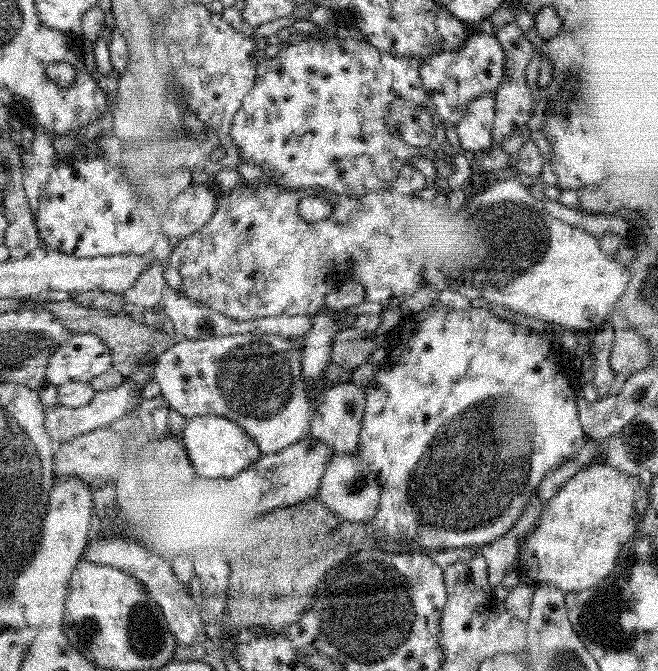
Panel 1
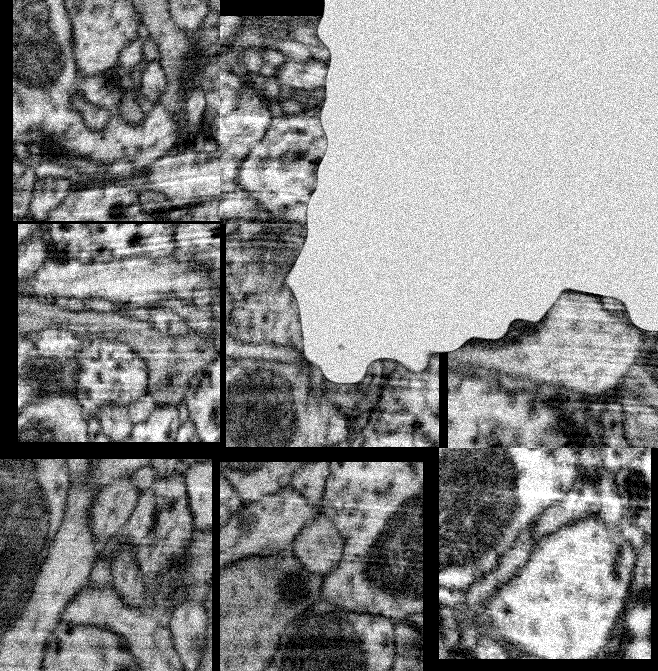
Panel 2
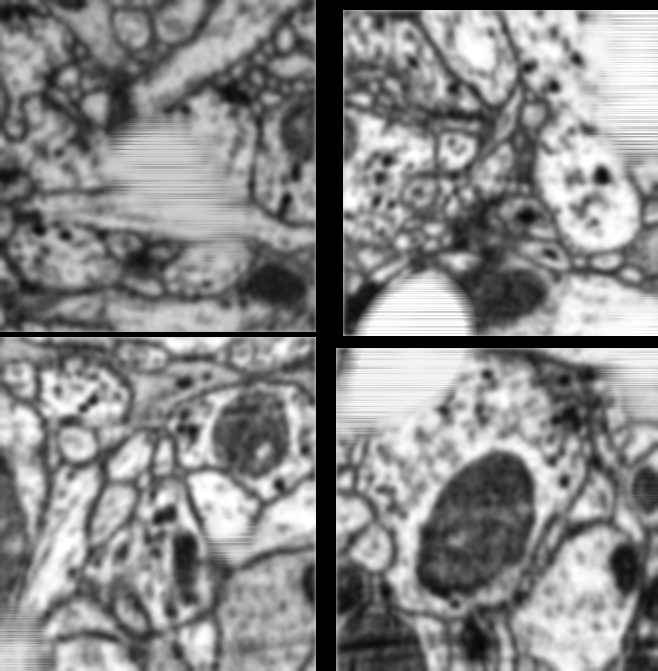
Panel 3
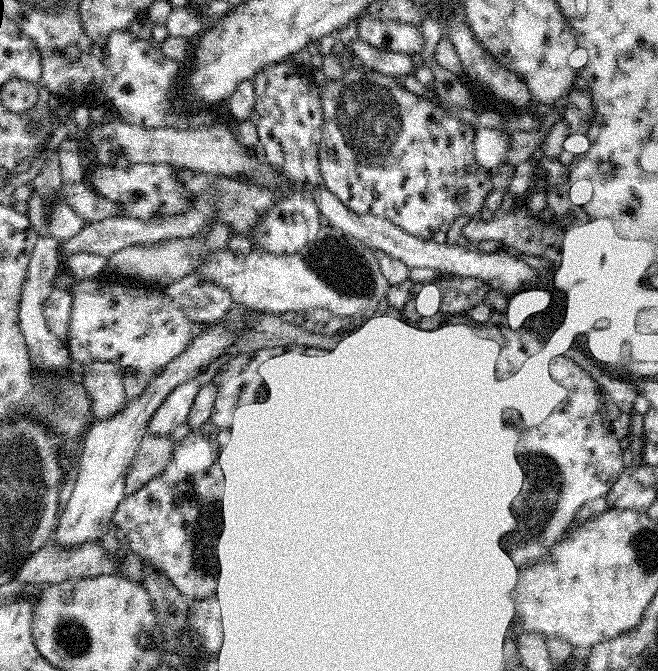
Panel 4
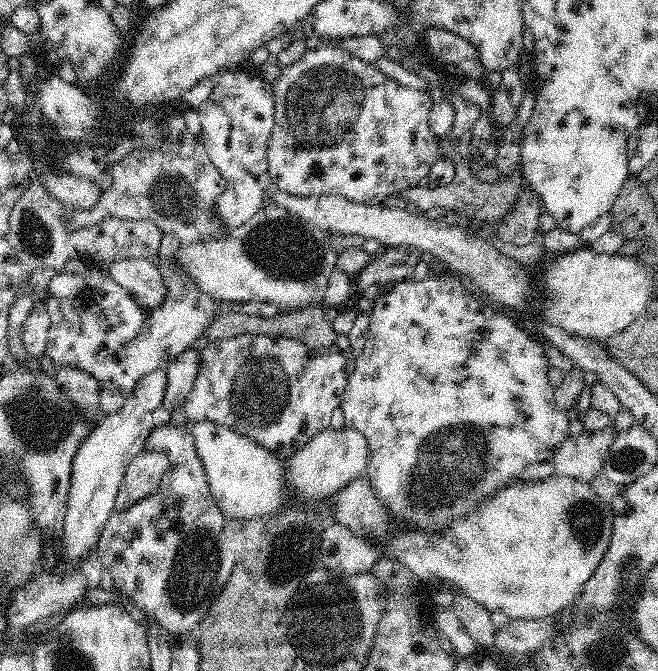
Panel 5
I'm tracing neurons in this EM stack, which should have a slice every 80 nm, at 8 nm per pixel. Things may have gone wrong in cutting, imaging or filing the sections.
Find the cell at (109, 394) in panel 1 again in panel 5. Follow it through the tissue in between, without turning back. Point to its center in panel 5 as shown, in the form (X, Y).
(149, 395)

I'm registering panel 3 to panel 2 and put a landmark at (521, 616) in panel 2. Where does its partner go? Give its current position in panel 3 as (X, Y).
(551, 638)

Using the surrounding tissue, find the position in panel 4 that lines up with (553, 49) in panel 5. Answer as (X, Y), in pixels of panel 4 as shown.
(605, 83)

